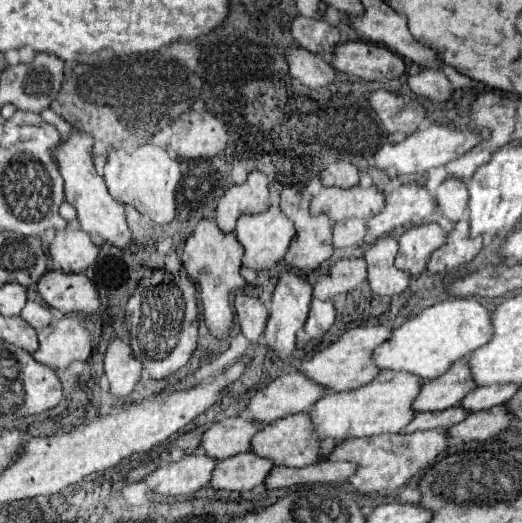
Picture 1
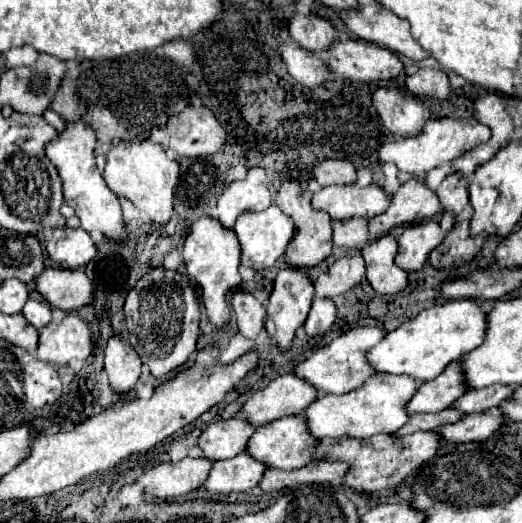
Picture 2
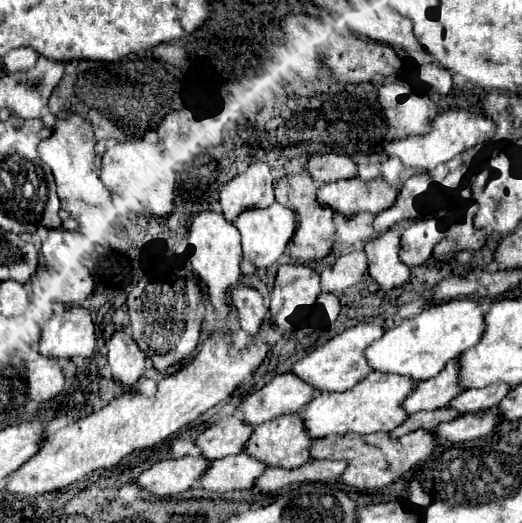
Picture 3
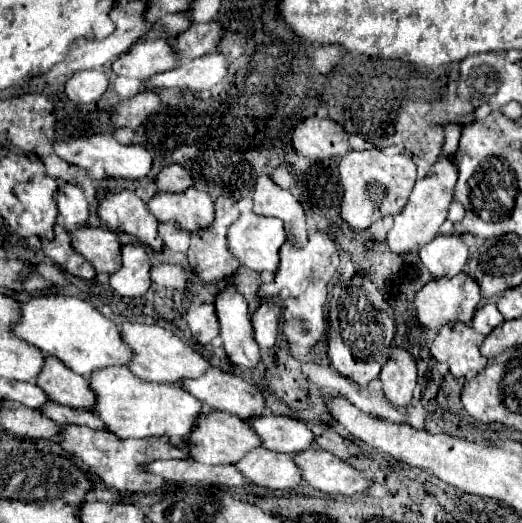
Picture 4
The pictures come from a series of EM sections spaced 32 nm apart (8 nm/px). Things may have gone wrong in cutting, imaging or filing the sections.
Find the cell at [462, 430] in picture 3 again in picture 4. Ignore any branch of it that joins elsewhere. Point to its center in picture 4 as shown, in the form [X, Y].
[29, 423]

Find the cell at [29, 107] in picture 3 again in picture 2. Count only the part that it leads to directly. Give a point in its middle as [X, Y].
[30, 89]

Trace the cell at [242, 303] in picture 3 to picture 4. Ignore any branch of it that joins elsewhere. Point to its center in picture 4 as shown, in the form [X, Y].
[265, 320]

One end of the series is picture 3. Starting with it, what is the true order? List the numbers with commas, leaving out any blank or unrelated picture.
3, 2, 1, 4

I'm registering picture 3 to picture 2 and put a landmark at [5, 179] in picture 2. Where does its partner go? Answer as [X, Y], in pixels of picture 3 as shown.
[2, 182]

